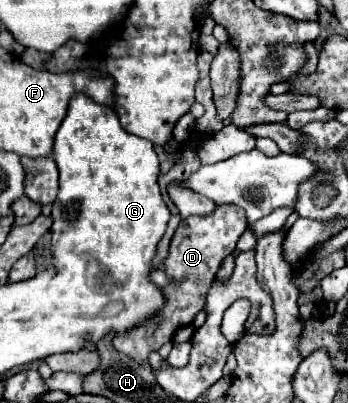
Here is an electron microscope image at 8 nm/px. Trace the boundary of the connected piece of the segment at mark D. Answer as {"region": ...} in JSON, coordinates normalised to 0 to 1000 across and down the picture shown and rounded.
{"region":[[[626,509],[603,538],[523,543],[494,588],[483,638],[471,643],[471,677],[494,692],[494,702],[483,702],[466,717],[477,742],[471,767],[431,787],[425,797],[379,811],[379,821],[333,831],[328,861],[345,876],[368,876],[379,891],[408,901],[425,891],[437,871],[454,871],[471,851],[494,846],[500,826],[517,811],[552,806],[557,787],[586,767],[586,737],[598,732],[598,717],[615,702],[615,682],[632,667],[638,643],[678,618],[678,603],[690,583],[707,573],[707,563],[713,548],[701,519],[678,509]]]}

